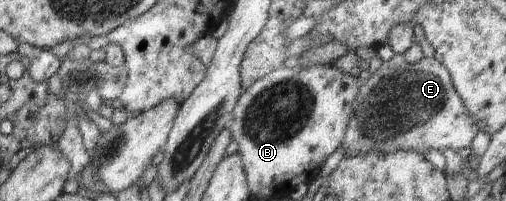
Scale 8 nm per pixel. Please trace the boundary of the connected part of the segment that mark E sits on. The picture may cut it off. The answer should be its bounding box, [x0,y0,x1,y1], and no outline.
[342,54,479,158]

